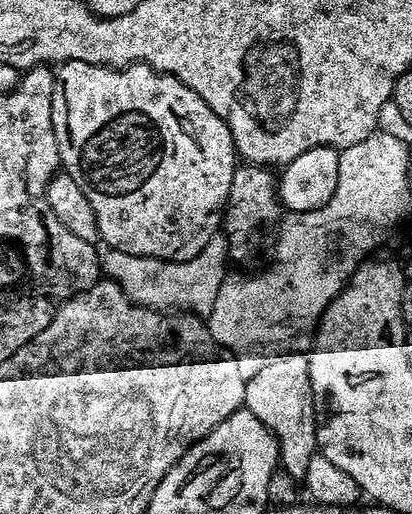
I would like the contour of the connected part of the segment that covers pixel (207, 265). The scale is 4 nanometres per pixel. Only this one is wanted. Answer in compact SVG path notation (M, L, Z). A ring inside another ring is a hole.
M223 235L211 237L200 253L186 257L184 261L162 261L116 249L107 249L101 257L102 272L117 282L124 295L136 305L160 311L190 311L196 315L210 314L217 291L228 276L227 265L227 241Z

